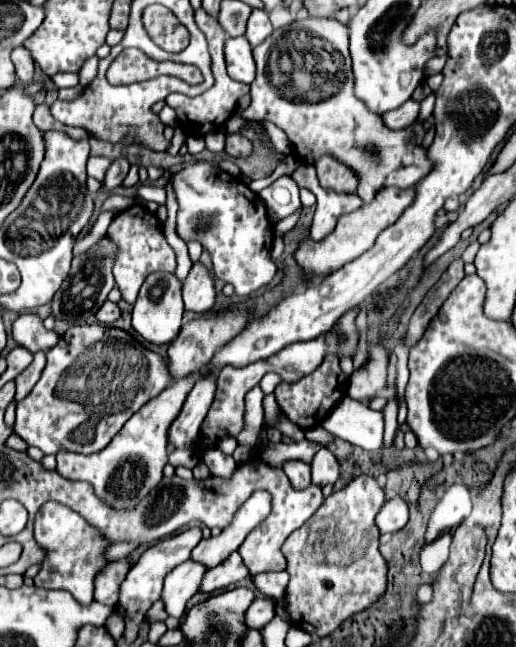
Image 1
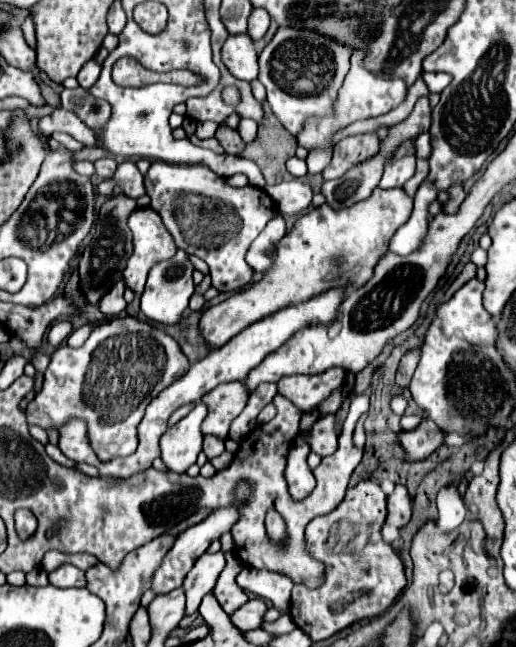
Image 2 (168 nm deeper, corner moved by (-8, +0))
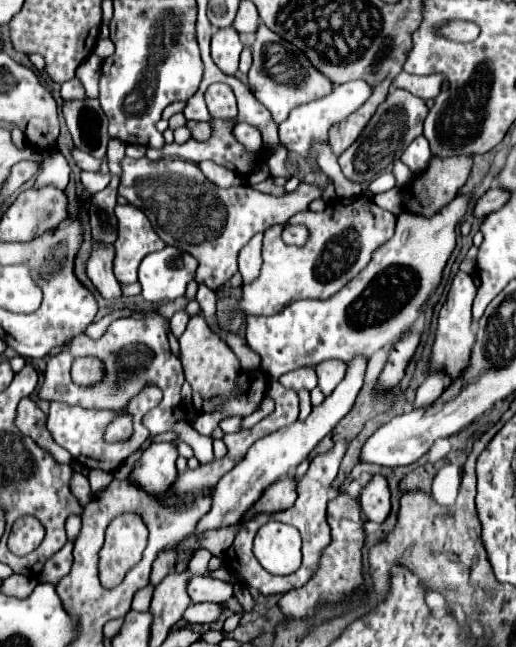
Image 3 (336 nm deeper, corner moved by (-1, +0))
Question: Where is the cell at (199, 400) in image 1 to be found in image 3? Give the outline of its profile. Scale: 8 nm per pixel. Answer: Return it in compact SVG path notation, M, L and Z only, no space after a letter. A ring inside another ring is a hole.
M153 442L137 462L131 478L149 494L165 492L177 476L175 460L179 458L177 446L171 442Z

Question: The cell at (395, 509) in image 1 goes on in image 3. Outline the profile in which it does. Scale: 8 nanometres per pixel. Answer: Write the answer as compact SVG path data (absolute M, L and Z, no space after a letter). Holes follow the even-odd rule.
M379 474L371 478L371 482L361 490L359 496L363 516L371 522L385 522L391 512L391 492L387 486L387 480Z

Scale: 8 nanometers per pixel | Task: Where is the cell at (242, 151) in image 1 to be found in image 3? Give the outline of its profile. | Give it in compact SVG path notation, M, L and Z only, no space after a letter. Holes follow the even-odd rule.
M187 122L187 128L191 128L193 138L197 138L201 142L209 140L211 134L213 134L213 128L211 128L209 122Z

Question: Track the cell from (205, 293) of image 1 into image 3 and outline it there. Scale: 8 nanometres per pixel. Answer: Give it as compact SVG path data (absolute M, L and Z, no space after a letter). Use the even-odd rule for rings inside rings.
M185 310L175 312L175 316L169 320L169 324L171 324L171 332L173 332L173 334L179 338L179 336L183 334L183 330L185 330L187 322L189 322L189 314L187 314Z

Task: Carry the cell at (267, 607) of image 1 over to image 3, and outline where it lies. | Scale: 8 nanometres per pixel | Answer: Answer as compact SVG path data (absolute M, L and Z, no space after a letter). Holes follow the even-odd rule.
M191 604L185 612L187 622L197 622L197 624L211 624L217 622L225 612L223 604Z

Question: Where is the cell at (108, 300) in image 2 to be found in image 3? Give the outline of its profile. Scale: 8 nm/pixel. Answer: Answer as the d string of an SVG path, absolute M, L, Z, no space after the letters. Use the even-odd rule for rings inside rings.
M95 244L95 248L97 250L93 250L87 262L89 280L105 300L121 298L121 284L113 276L113 248L107 248L105 244Z

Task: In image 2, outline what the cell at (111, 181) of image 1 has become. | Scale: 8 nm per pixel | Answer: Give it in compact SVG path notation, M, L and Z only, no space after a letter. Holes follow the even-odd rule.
M100 158L100 160L96 160L94 162L94 168L96 168L96 174L100 176L100 178L110 178L112 174L114 174L114 170L116 170L116 160L114 158Z

